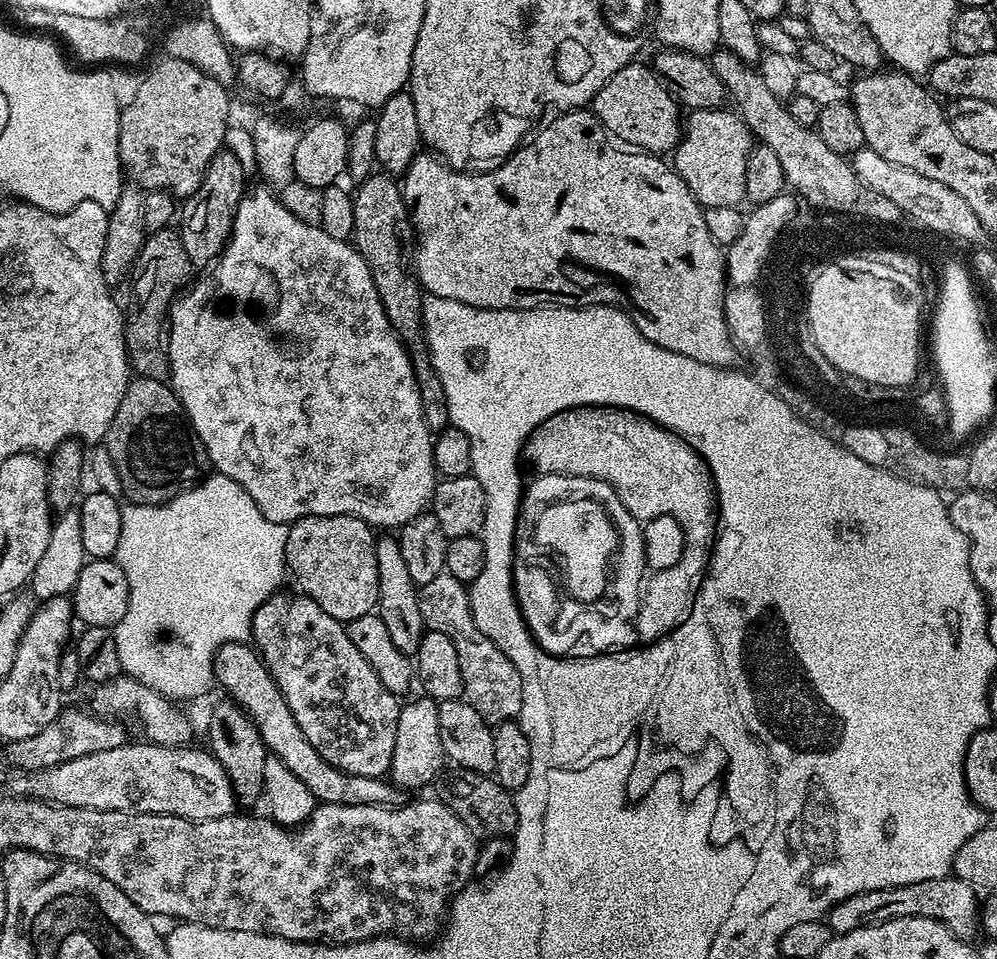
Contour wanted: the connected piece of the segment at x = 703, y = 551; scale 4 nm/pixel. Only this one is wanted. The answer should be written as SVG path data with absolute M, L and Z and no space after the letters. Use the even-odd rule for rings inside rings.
M559 412L543 420L528 436L524 443L523 459L534 459L536 452L544 452L540 456L541 473L550 476L585 476L606 482L616 491L622 506L630 510L635 520L656 522L659 516L673 516L679 528L688 531L688 552L684 552L684 560L680 560L672 572L664 572L664 580L646 580L646 583L651 588L692 588L696 592L700 591L700 584L708 570L709 548L718 531L718 497L708 463L681 436L667 428L640 424L640 420L604 416L604 412Z

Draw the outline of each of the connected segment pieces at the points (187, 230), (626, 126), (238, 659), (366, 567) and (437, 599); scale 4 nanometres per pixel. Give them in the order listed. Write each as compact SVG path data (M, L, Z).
M227 150L217 152L214 159L211 160L206 174L203 176L202 186L198 188L196 193L183 201L182 216L184 212L184 221L181 222L180 228L178 227L178 239L182 242L182 246L190 258L193 269L211 269L216 261L220 259L224 249L228 246L228 241L232 238L232 227L234 226L236 211L246 191L246 185L244 185L244 166L240 159L241 157L238 154L230 153Z
M640 63L627 64L625 68L615 72L606 82L606 86L598 90L590 108L603 124L605 132L615 137L617 141L625 140L625 142L620 142L649 154L668 154L680 142L682 108L672 89L656 75L649 65L647 68L646 65Z
M251 643L227 644L216 652L216 684L231 692L237 705L243 708L249 721L258 726L258 734L262 734L264 747L271 755L276 756L302 782L306 782L306 790L314 794L320 804L349 804L350 806L396 806L401 803L402 792L388 778L350 774L335 768L302 734L294 714L290 710L275 676L268 671L268 665L261 653L251 648Z
M303 516L287 525L288 537L284 547L287 571L296 575L299 591L310 597L330 618L347 622L362 618L378 605L378 562L376 541L372 525L353 516Z
M447 574L419 585L420 613L425 629L446 634L456 644L458 662L462 666L464 683L463 699L469 700L484 719L489 722L516 720L525 711L526 701L522 690L522 678L516 664L474 622L469 589L458 578Z

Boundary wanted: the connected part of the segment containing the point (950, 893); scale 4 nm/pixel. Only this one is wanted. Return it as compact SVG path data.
M949 874L937 880L910 882L906 886L894 886L882 890L866 890L838 902L826 917L829 933L841 936L850 930L863 928L865 924L881 924L898 918L930 918L940 920L953 930L977 927L978 900L977 889L967 880L960 880L955 874Z

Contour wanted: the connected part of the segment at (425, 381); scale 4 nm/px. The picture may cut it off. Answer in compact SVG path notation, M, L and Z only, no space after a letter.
M370 175L364 183L355 189L356 205L354 206L352 240L356 251L360 253L374 278L378 298L382 298L382 306L386 310L386 318L390 318L392 328L407 345L408 355L416 363L416 385L421 394L427 393L422 395L422 414L426 418L426 426L435 434L443 428L449 427L450 424L448 407L446 406L446 390L442 390L442 378L438 378L438 374L429 363L430 357L427 347L422 343L421 293L410 276L410 281L408 281L408 276L404 273L404 256L400 253L399 220L399 216L405 215L406 212L402 199L402 188L390 176L379 175Z

